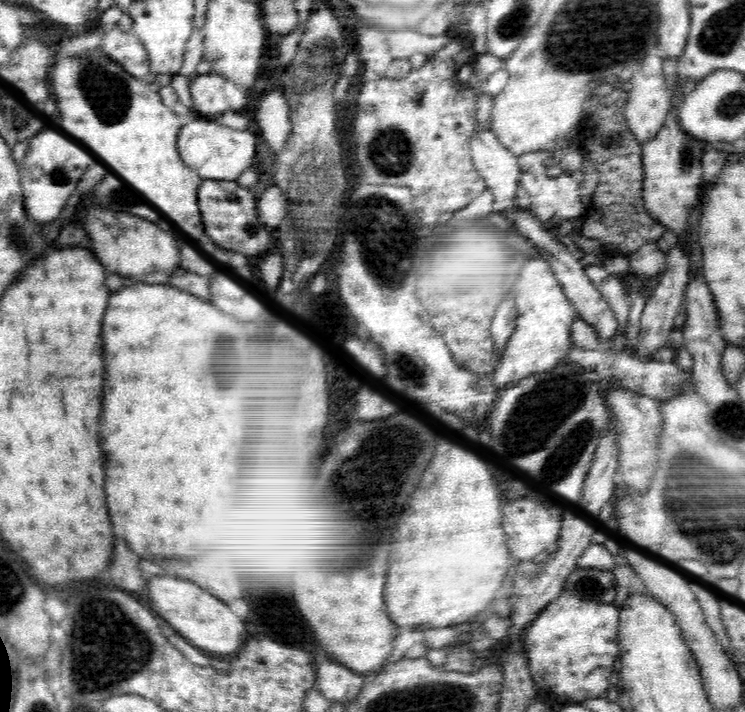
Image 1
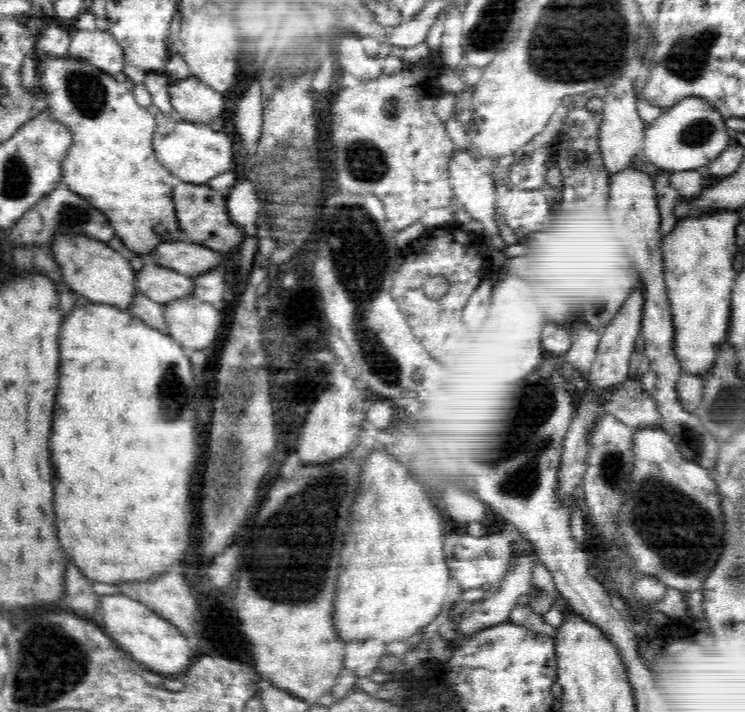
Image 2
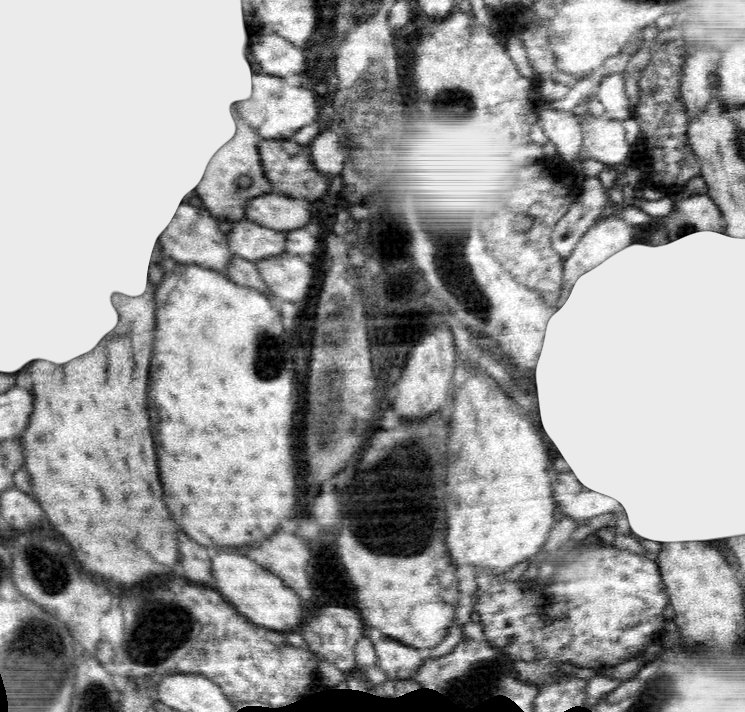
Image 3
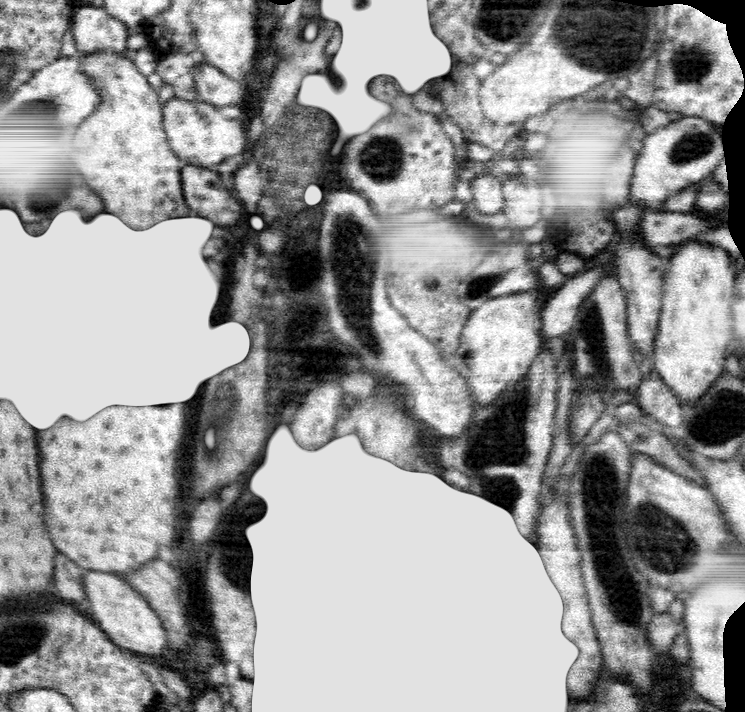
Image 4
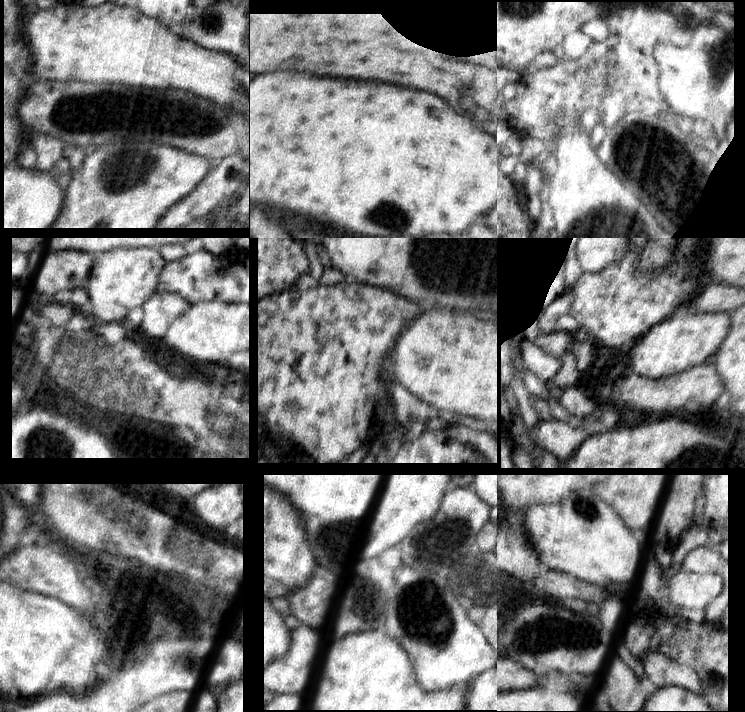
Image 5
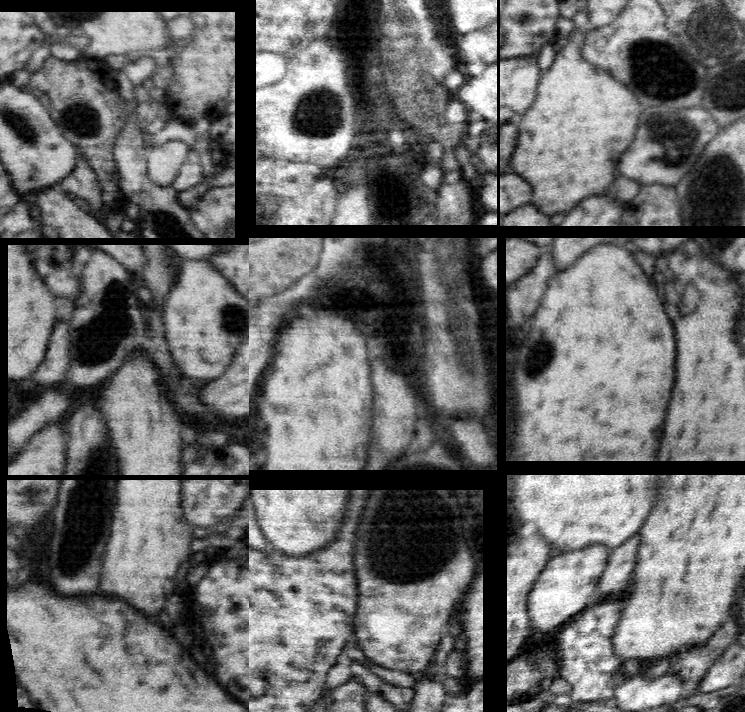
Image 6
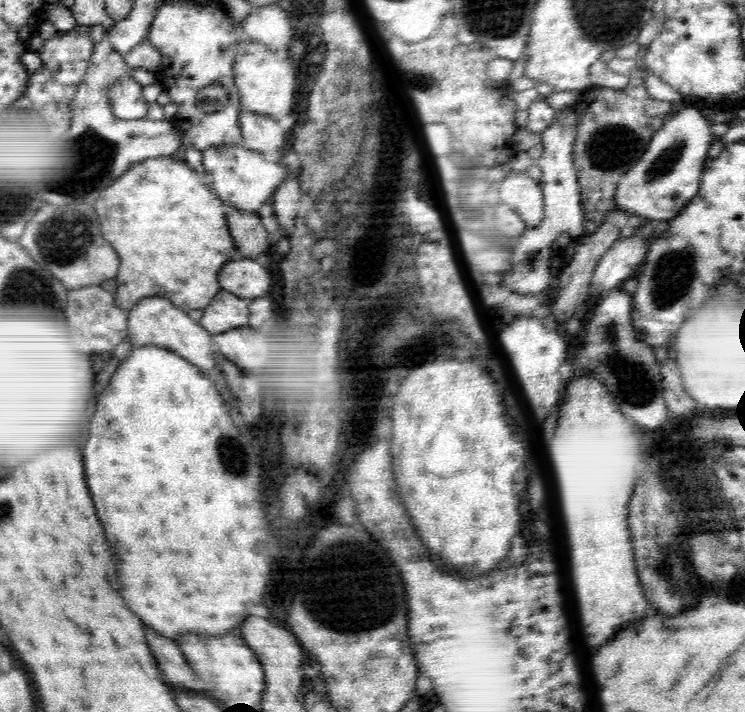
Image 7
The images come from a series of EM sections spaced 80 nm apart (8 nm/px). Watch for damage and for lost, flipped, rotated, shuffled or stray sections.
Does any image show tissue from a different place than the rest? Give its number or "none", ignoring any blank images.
none

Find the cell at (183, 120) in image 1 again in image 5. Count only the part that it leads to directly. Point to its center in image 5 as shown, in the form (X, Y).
(364, 684)

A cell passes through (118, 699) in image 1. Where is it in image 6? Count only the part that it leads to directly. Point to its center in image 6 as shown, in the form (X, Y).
(639, 693)

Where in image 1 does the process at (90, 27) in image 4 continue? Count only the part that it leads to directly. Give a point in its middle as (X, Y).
(125, 48)

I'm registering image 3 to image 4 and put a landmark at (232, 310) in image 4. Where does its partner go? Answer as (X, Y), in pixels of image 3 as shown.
(331, 279)

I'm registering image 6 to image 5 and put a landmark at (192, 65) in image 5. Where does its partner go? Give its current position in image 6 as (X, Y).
(155, 465)

